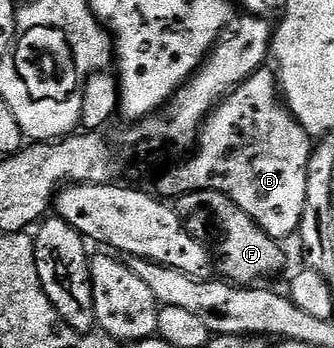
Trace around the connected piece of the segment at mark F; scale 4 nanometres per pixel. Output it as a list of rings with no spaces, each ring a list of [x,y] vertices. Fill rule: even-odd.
[[[195,191],[185,196],[184,202],[190,207],[207,207],[218,218],[218,227],[226,236],[222,239],[222,271],[229,282],[235,285],[258,285],[269,275],[274,275],[286,263],[282,252],[283,244],[271,237],[236,201],[219,191]]]

